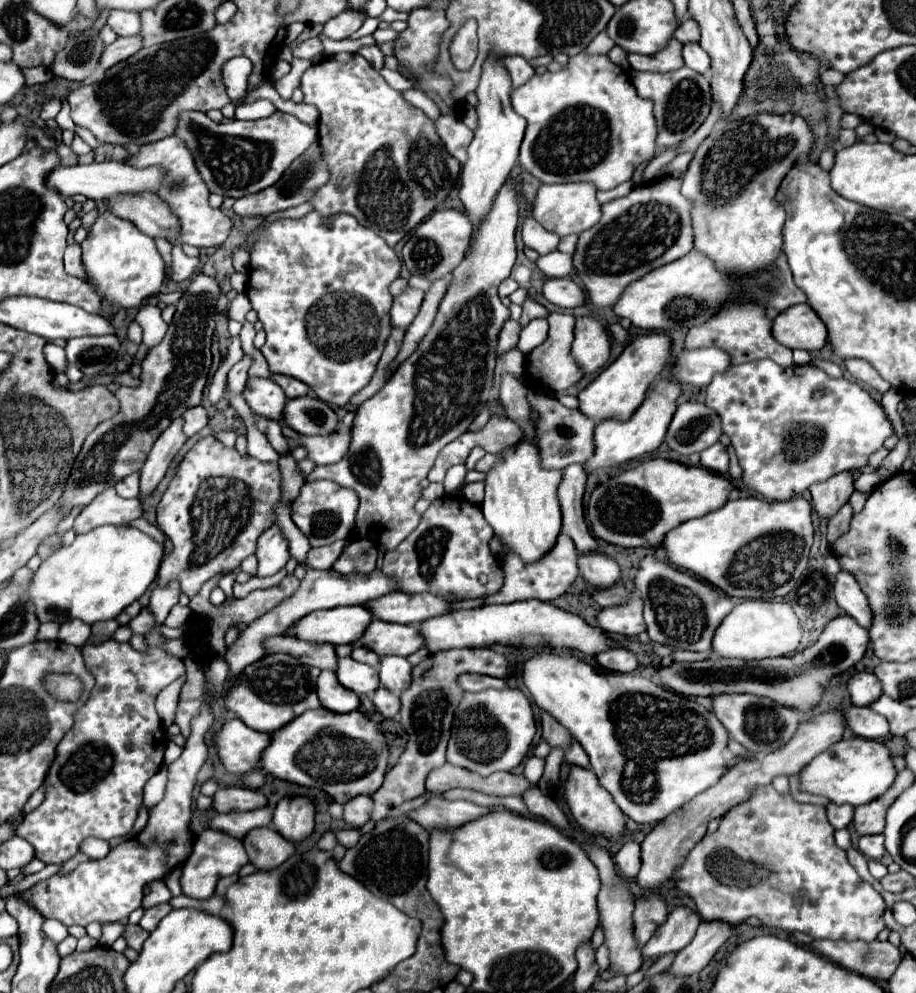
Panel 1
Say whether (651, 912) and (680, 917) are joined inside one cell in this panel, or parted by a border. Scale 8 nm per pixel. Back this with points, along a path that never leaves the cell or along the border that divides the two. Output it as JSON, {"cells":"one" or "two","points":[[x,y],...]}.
{"cells":"two","points":[[641,949],[650,941],[650,938],[652,938],[652,936],[656,933],[656,930],[667,920],[670,908]]}

